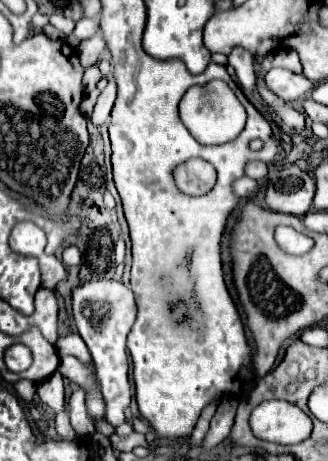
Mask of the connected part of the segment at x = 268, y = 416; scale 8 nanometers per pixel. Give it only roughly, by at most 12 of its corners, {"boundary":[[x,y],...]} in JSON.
{"boundary":[[262,401],[250,427],[262,441],[294,445],[310,417],[288,401]]}

